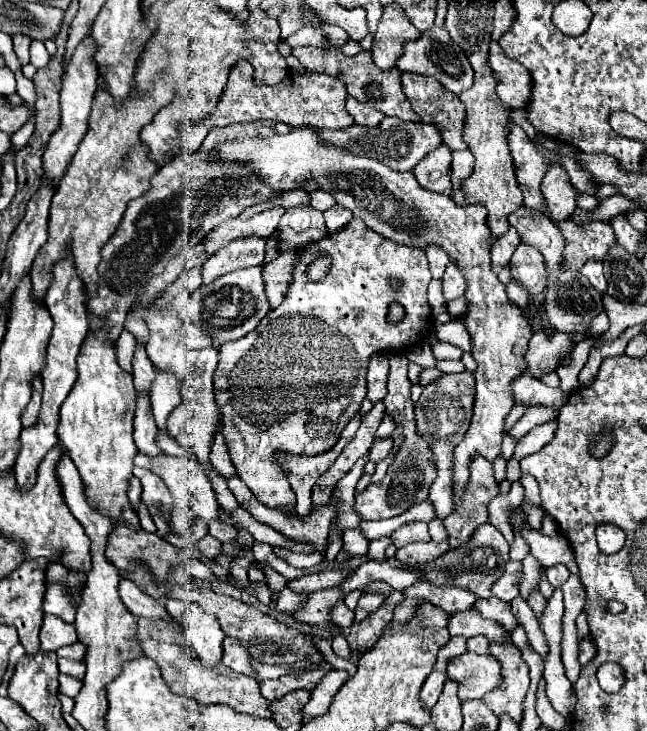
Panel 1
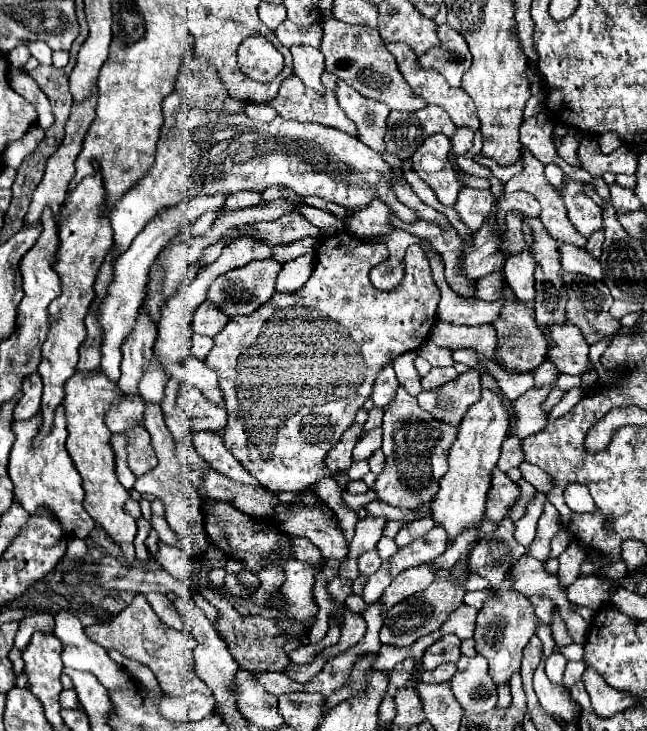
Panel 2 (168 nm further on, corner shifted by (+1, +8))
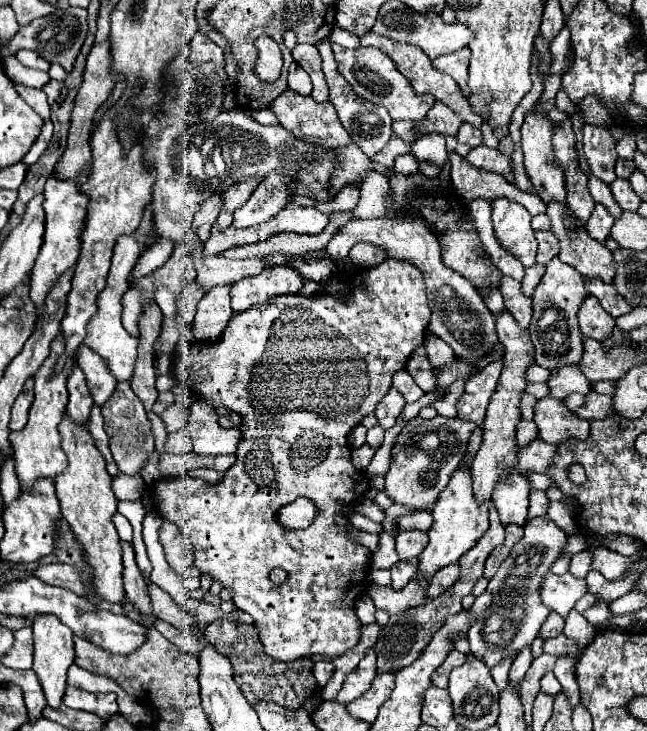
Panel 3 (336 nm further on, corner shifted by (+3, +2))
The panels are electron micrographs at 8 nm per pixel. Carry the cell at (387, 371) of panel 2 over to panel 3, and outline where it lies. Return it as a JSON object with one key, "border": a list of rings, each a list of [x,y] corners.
{"border":[[[392,388],[380,400],[380,404],[376,406],[374,414],[376,414],[376,418],[378,418],[378,422],[382,424],[384,430],[388,430],[388,428],[392,428],[396,424],[396,418],[402,414],[404,406],[406,406],[406,400],[404,400],[404,396],[396,388]]]}

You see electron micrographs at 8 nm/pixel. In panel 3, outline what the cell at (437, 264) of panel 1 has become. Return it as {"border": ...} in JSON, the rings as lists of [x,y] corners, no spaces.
{"border":[[[326,38],[322,40],[322,44],[318,44],[318,50],[320,50],[320,56],[324,60],[324,76],[326,76],[326,82],[328,82],[328,88],[330,88],[330,102],[334,104],[336,112],[338,112],[338,118],[342,122],[342,126],[346,128],[346,132],[350,134],[352,142],[356,142],[360,146],[360,150],[366,154],[366,156],[374,156],[378,154],[390,140],[392,136],[392,120],[390,120],[390,114],[386,108],[382,106],[376,106],[368,100],[362,100],[360,96],[354,94],[354,90],[350,88],[350,84],[338,74],[338,68],[336,68],[336,60],[334,60],[334,54],[332,54],[332,42]]]}

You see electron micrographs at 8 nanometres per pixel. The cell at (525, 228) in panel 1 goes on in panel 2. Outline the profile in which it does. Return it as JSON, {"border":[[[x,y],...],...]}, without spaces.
{"border":[[[560,242],[558,252],[560,252],[560,264],[566,272],[576,272],[576,274],[584,274],[594,280],[602,280],[600,262],[594,260],[584,248]]]}

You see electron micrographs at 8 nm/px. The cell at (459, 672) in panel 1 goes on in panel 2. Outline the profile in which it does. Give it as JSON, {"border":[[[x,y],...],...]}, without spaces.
{"border":[[[476,654],[472,658],[460,656],[458,670],[450,680],[452,692],[464,712],[482,714],[496,706],[496,686],[488,674],[486,658]]]}

